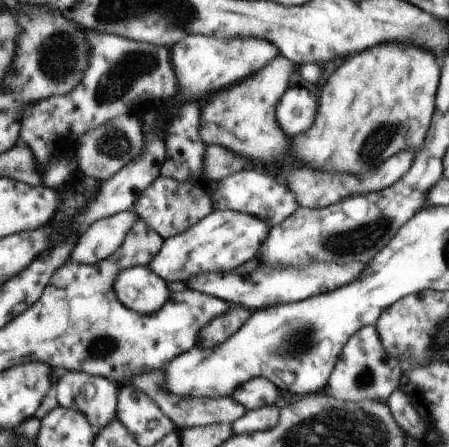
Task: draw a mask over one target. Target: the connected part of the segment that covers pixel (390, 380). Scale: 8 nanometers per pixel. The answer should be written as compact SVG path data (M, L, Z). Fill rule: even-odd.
M372 324L355 332L350 342L346 342L328 379L326 390L323 389L322 392L343 401L360 402L366 399L378 399L386 403L387 398L401 384L400 378L403 374L399 360L390 356L382 346L376 326Z

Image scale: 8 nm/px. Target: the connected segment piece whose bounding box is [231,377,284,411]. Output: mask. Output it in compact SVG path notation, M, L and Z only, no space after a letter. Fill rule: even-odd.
M258 377L242 385L231 397L251 411L263 406L274 405L274 402L283 395L284 392L281 392L273 382Z

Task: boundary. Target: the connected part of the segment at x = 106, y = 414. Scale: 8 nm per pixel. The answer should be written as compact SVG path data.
M60 370L58 374L59 381L55 385L59 406L81 412L89 419L89 423L94 425L96 431L108 427L116 418L120 386L110 379L95 377L85 372Z

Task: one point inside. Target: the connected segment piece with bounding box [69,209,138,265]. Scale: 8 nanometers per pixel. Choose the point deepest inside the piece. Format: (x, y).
(100, 240)

